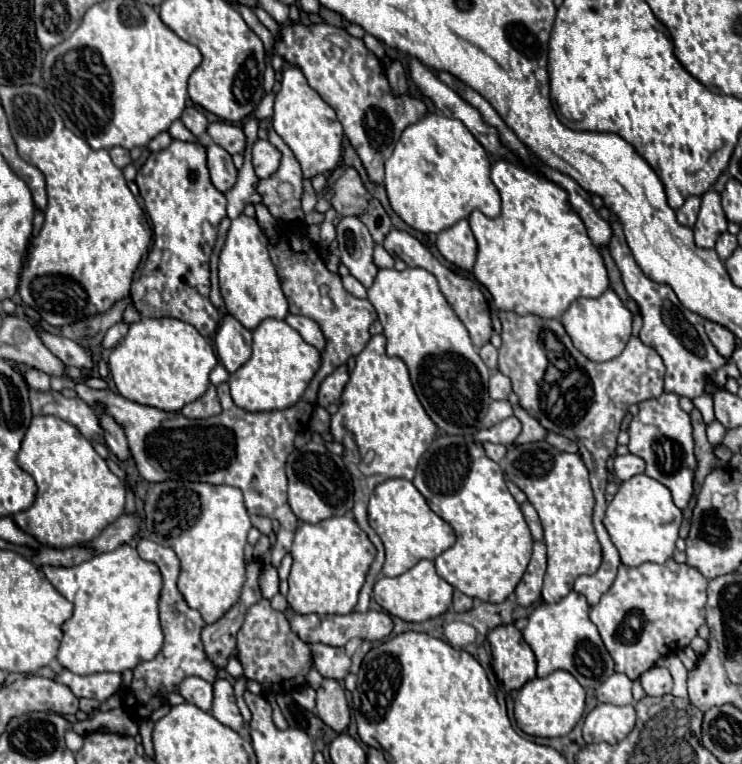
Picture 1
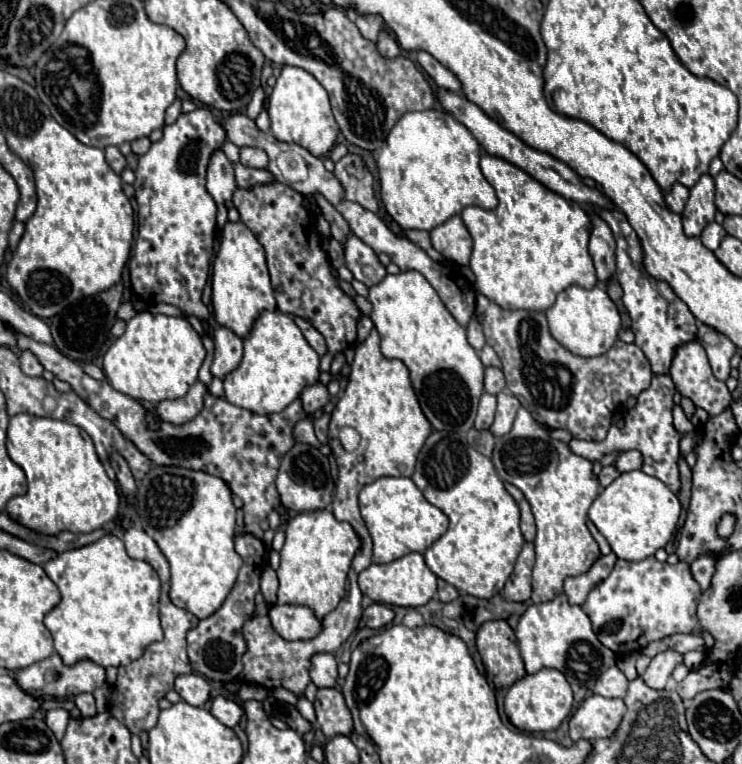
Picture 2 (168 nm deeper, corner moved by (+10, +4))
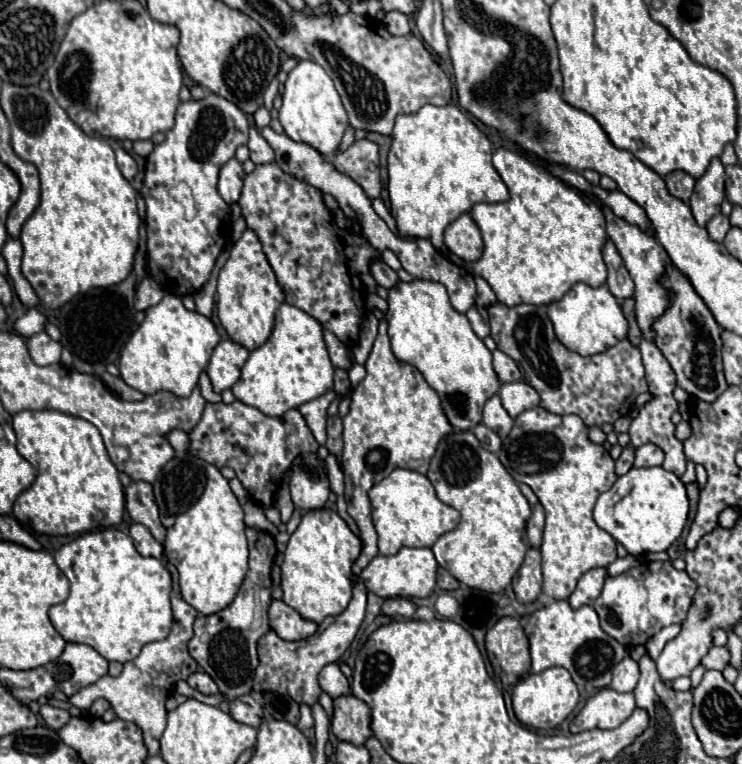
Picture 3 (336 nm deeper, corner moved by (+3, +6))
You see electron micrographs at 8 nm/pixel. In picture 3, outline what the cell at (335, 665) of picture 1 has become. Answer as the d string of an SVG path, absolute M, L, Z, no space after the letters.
M336 662L326 664L320 672L320 686L322 690L330 696L330 698L338 698L344 694L350 694L350 684L346 680L346 676L342 674L340 666Z

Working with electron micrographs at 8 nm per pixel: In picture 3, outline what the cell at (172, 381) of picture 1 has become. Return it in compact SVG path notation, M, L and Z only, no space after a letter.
M166 292L160 304L146 310L144 322L120 352L118 370L128 386L140 390L146 396L156 394L158 390L168 390L184 398L190 396L198 384L198 376L206 368L218 342L220 336L212 320L198 312L186 310L180 296Z

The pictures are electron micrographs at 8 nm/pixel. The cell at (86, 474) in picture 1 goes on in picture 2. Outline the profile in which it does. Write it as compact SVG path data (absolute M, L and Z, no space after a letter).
M17 414L9 420L7 452L9 452L9 458L25 470L27 482L29 482L27 492L23 496L11 498L5 508L5 512L21 526L35 530L39 534L59 534L63 530L79 534L79 532L93 532L97 528L103 528L107 522L111 522L117 516L117 510L119 510L117 486L113 480L109 480L101 460L97 458L93 440L79 426L69 424L65 420Z

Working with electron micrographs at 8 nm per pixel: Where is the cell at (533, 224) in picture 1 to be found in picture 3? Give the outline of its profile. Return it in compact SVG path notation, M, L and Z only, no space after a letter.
M498 148L492 156L492 164L498 174L504 174L510 200L508 206L498 202L476 204L472 208L470 216L482 232L484 252L482 258L468 268L482 276L496 298L506 306L516 306L520 302L538 306L552 304L578 282L602 286L606 282L602 260L606 220L596 198L562 184L546 172L544 166L514 150Z

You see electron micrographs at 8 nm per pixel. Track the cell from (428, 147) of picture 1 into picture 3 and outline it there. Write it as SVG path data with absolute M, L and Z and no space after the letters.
M422 106L416 114L398 116L392 130L392 146L388 154L388 192L392 204L392 216L396 218L402 236L416 236L430 240L438 250L442 244L444 228L460 214L472 210L478 202L506 202L508 188L492 166L494 152L486 134L456 106Z

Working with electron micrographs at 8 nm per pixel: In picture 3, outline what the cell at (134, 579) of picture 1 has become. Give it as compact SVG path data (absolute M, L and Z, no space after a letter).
M104 528L96 532L82 534L72 542L64 544L54 552L56 566L70 580L70 594L66 602L50 608L52 626L66 642L88 644L108 662L130 662L134 660L142 646L154 640L164 640L172 628L172 610L170 610L170 590L172 578L166 566L156 558L144 558L132 544L132 538L116 528Z

